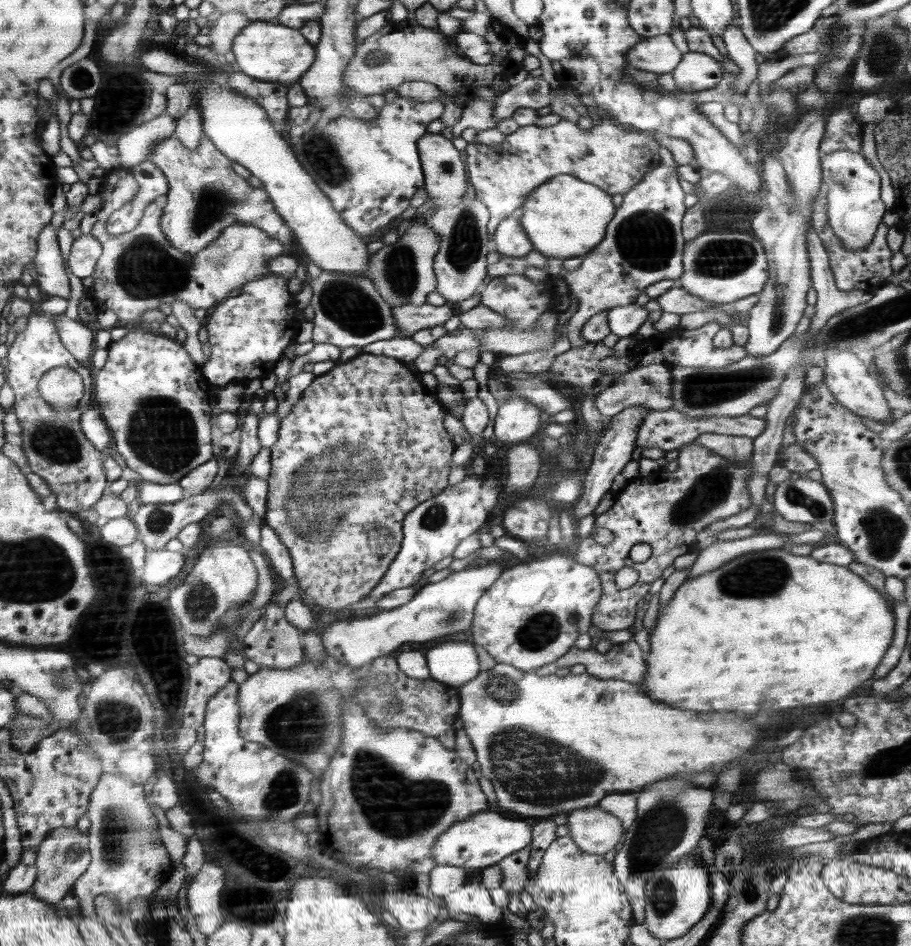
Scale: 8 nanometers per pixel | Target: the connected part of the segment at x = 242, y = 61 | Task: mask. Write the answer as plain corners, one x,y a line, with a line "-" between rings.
264,19
250,21
236,36
233,52
236,69
258,81
298,82
313,66
316,48
299,29

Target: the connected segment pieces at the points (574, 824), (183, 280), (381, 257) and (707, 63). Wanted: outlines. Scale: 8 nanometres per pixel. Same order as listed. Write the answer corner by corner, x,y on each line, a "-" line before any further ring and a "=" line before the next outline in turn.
596,804
594,806
586,806
584,809
576,809
567,814
562,814
561,820
567,823
567,835
572,838
572,841
576,842
576,845
584,851
592,854
605,855
606,852
612,850
612,848
619,847
621,838
625,833
620,819
602,810
=
120,168
111,171
104,194
108,192
110,198
104,201
104,206
99,210
99,220
91,233
102,241
103,255
93,276
95,284
92,287
95,291
88,298
96,301
97,313
114,310
121,326
129,321
141,321
144,312
158,310
162,308
162,304
173,306
176,301
186,301
198,310
212,308
218,302
223,303
232,290
272,274
267,269
270,260
284,250
279,240
260,228
252,224
237,223
199,254
188,254
176,248
164,233
166,208
162,208
158,202
148,206
136,230
114,235
108,230
108,221
118,210
135,201
140,192
140,183
130,169
=
426,218
414,220
414,226
400,236
394,245
383,247
369,258
368,278
374,283
375,289
381,294
386,304
397,307
403,304
421,305
436,290
438,281
435,275
435,256
439,252
440,237
426,225
=
701,52
683,54
671,73
676,87
688,93
714,88
723,78
722,65
712,56

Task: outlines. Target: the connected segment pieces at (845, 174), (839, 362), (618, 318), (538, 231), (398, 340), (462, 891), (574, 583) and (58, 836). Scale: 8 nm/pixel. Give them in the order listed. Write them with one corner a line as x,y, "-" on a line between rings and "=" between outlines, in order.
836,151
821,158
823,182
827,184
827,221
835,235
851,250
862,251
869,246
886,216
880,199
880,175
861,153
=
833,352
828,358
823,381
829,386
837,401
848,407
853,413
874,421
891,423
894,419
891,417
891,409
888,407
883,389
878,383
879,378
876,375
871,376
867,366
868,364
864,364
859,356
853,352
=
636,302
626,306
617,306
609,309
609,324
612,334
620,338
634,336
650,312
=
560,174
554,176
550,180
542,183
528,198
524,201
524,204
521,204
518,211
522,213
520,216
520,225
523,226
524,231
531,239
531,243
535,245
535,249
543,254
547,258
560,258
560,259
568,259
571,257
584,257
588,254
597,244
600,244
600,241
605,238
606,230
608,228
608,224
610,224
610,220
614,218
616,213
616,206
612,203
612,196
608,192
604,192
604,189
600,188
599,185
590,184
588,181
580,180
579,177
572,176
570,174
=
394,337
388,340
377,340
360,348
366,354
388,356
392,359
404,360
410,364
425,349
411,337
=
476,880
466,882
455,891
443,896
447,910
474,914
482,923
495,923
503,918
500,907
490,898
490,889
=
572,547
550,552
540,556
528,564
518,564
503,572
499,580
484,596
480,597
472,618
472,626
468,639
485,648
497,663
510,664
520,670
530,671
555,662
571,650
572,644
580,634
586,634
592,626
593,610
603,595
602,581
594,569
579,564
573,555
=
62,827
52,831
39,848
37,865
40,874
35,887
30,892
45,901
61,905
62,900
73,892
76,883
91,867
93,861
91,836
81,832
78,827

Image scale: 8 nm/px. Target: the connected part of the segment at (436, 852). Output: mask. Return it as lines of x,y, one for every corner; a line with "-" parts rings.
478,812
472,820
461,820
454,823
446,832
443,832
431,848
431,857
438,866
460,866
467,871
475,868
483,870
485,867
500,863
508,855
522,851
524,847
532,844
532,824
522,820
508,820
498,818
496,812

